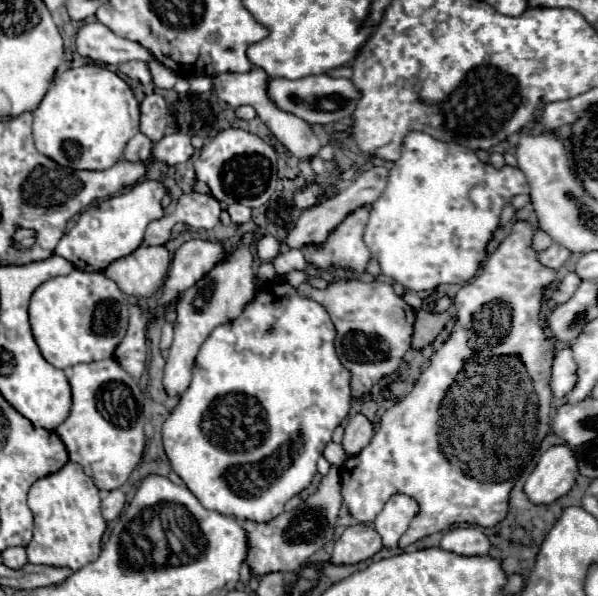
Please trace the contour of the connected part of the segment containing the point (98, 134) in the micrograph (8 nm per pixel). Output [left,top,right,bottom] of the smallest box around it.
[33,64,139,170]

